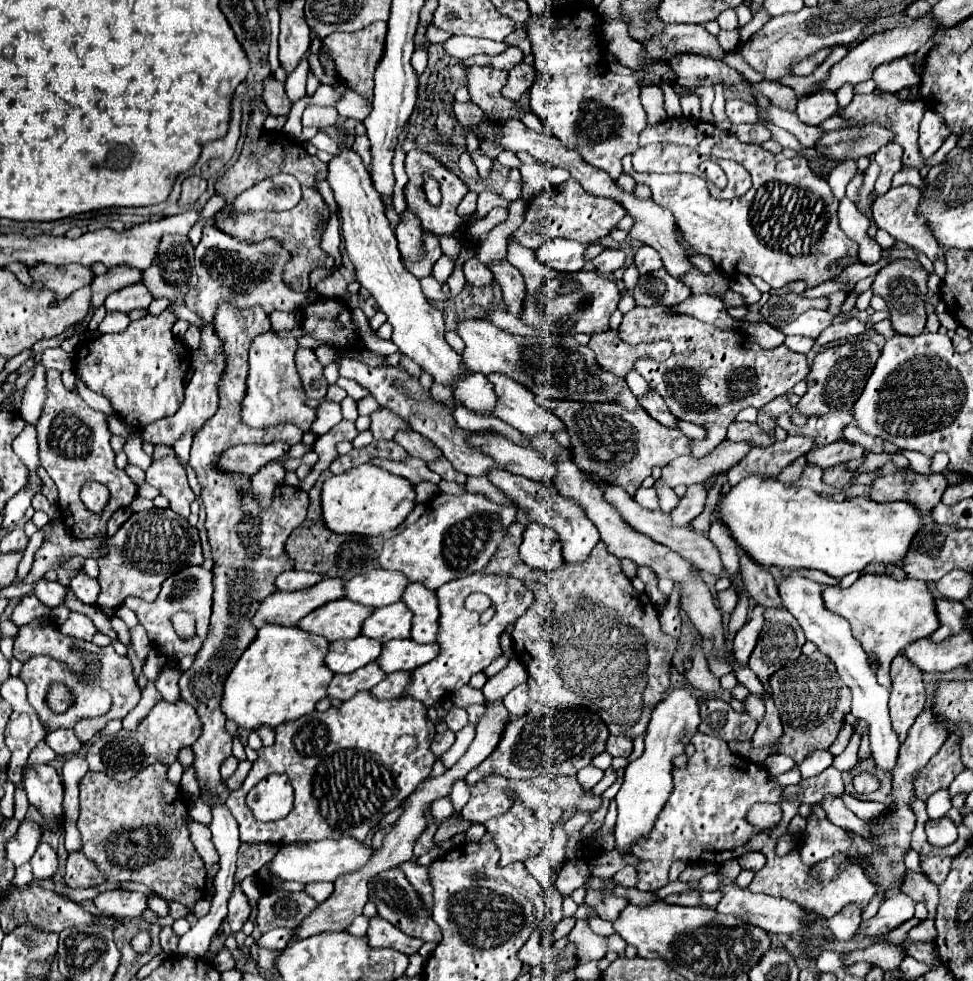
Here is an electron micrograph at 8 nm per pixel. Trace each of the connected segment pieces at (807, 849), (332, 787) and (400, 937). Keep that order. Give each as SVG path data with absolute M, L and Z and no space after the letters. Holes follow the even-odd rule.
M814 804L806 818L806 830L800 837L798 852L804 864L816 864L818 860L830 858L834 852L850 852L850 856L858 856L846 832L826 818L820 804Z
M362 690L350 700L342 702L338 708L326 712L310 712L298 720L284 722L276 728L276 742L272 746L262 746L256 750L258 758L252 764L242 786L230 792L226 806L234 814L240 826L242 842L270 842L270 844L292 844L292 842L312 842L338 836L358 836L366 838L368 830L376 826L390 810L404 802L416 786L428 778L436 756L430 752L430 742L434 738L434 722L426 716L426 706L410 696L400 696L398 700L380 700L372 692ZM272 772L282 772L290 778L294 786L294 808L284 818L272 822L258 822L251 810L244 804L244 796L252 786L256 786L264 776Z
M380 916L370 918L370 928L368 928L368 940L374 948L394 948L404 954L414 954L422 946L420 938L404 934L400 928L390 924L388 920Z

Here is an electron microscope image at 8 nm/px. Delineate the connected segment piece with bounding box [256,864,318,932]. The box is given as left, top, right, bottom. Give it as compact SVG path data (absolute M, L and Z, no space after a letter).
M266 864L256 872L256 877L266 886L264 894L258 900L258 916L256 924L260 932L268 932L274 928L296 928L302 918L306 918L318 902L308 892L288 892L276 888L278 882L282 882L278 876L272 876L268 872Z

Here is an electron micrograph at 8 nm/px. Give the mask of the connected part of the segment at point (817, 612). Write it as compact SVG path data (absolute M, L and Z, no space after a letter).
M798 574L784 576L784 580L778 586L778 592L782 596L782 604L792 612L792 616L802 626L806 640L814 642L818 646L818 650L834 662L838 676L852 690L852 714L866 720L870 726L872 758L876 760L876 764L880 768L892 770L892 766L896 764L896 758L898 758L900 742L898 742L896 732L890 726L888 706L890 690L876 682L876 674L868 666L868 654L862 650L858 640L852 636L848 620L826 608L824 600L822 600L822 586L820 584L806 580Z

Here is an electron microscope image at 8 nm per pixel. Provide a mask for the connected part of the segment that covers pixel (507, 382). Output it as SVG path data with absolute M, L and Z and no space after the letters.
M488 376L488 380L494 384L494 390L500 398L498 412L494 412L496 418L508 422L528 436L538 436L542 432L556 434L566 430L562 420L552 416L546 408L538 406L534 402L534 394L522 388L522 384L516 384L506 376Z

